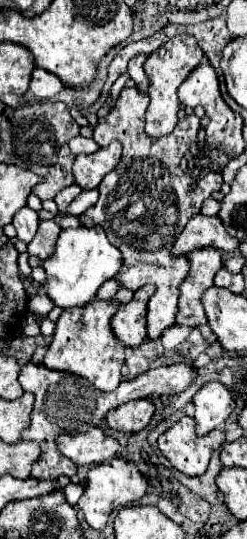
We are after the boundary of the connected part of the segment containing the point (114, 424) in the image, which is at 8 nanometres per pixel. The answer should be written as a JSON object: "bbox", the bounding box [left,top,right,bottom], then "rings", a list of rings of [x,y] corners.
{"bbox":[106,400,154,434],"rings":[[[130,400],[106,414],[106,422],[112,430],[132,434],[140,432],[148,426],[150,418],[154,414],[154,404],[150,400]]]}

